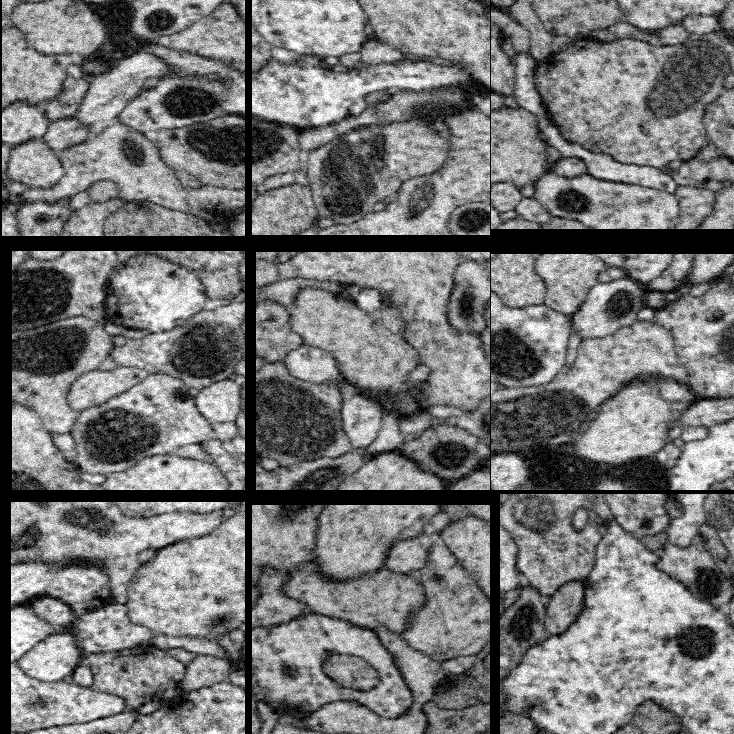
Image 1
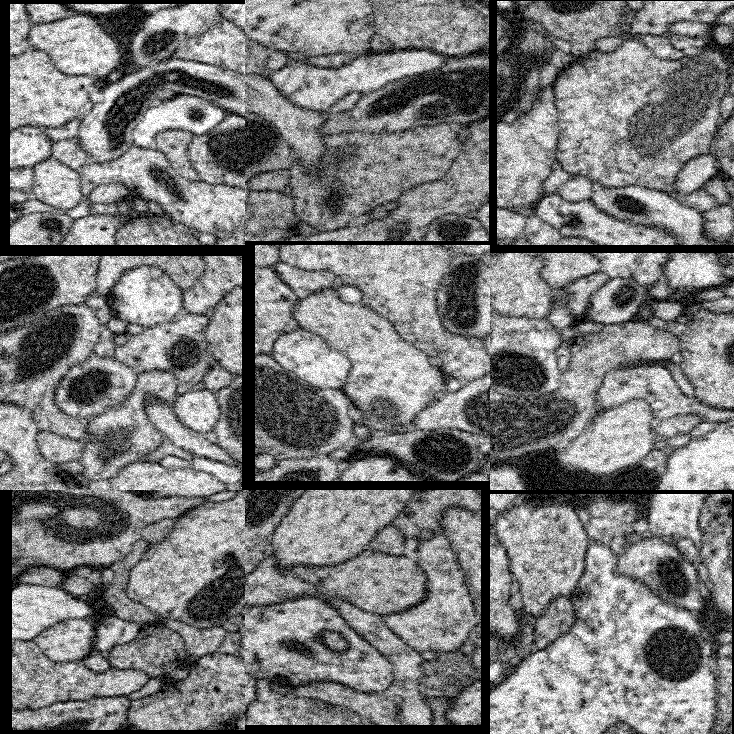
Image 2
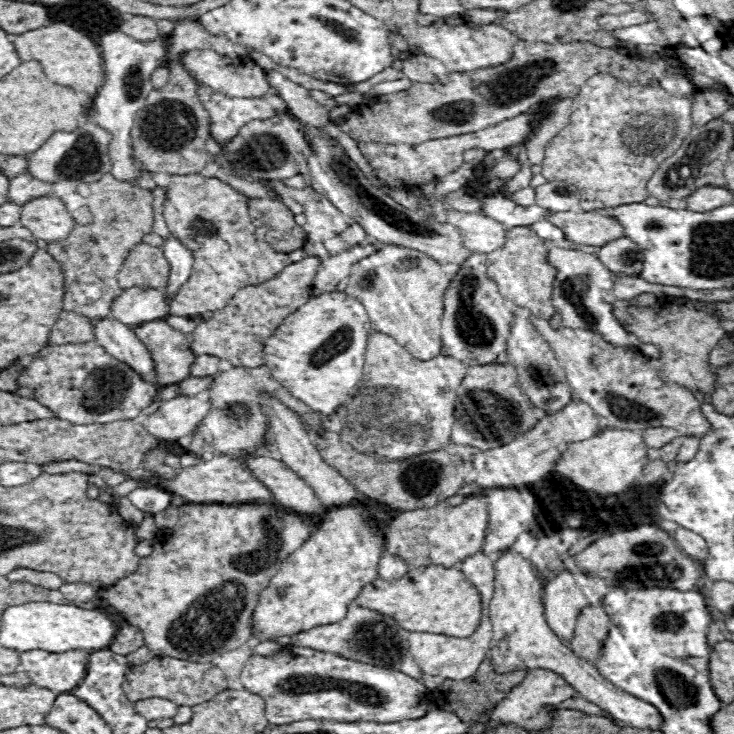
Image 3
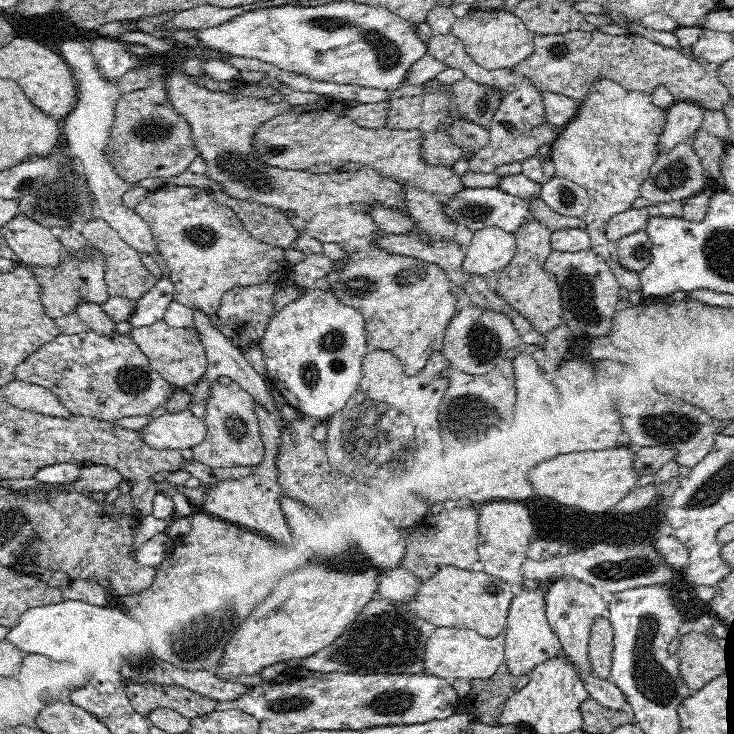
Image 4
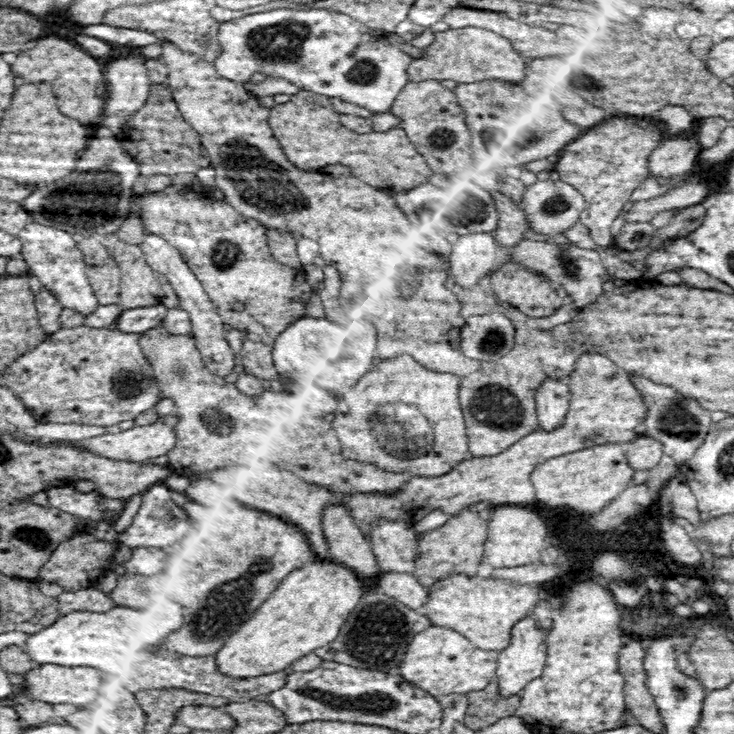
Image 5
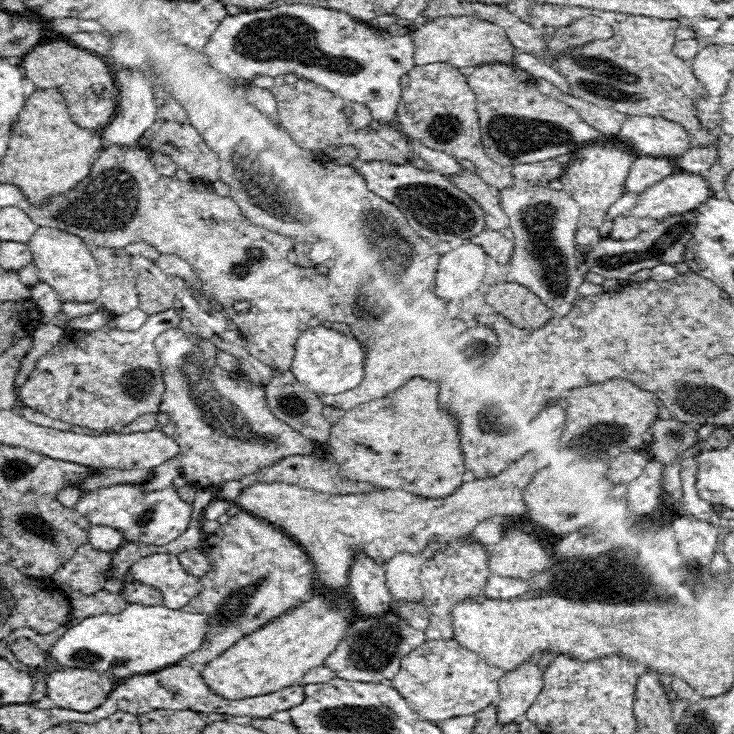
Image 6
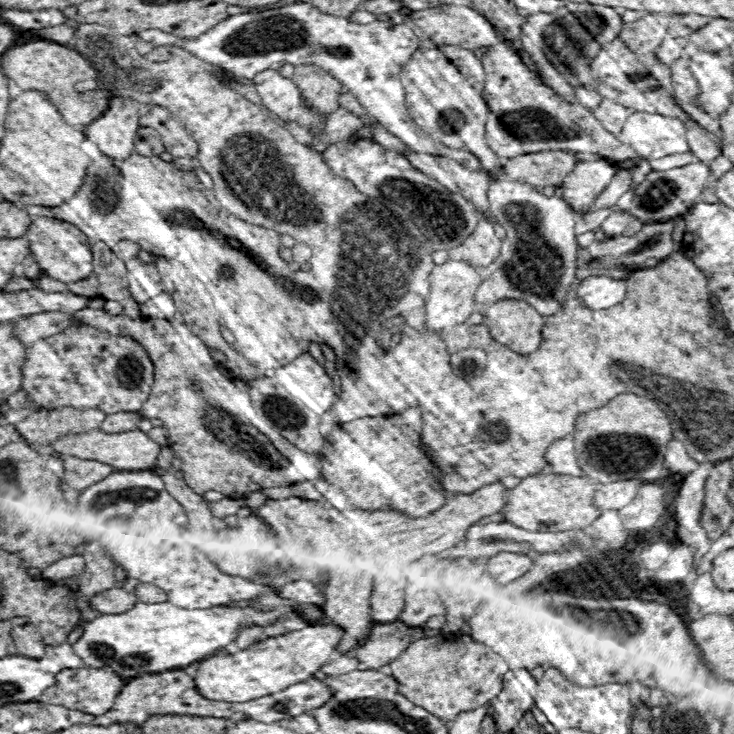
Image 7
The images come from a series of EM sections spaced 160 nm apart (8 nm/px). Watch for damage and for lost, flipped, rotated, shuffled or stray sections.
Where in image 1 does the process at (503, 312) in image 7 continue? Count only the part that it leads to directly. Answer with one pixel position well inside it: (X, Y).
(511, 275)

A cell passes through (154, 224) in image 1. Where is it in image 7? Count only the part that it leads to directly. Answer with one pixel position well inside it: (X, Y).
(143, 281)

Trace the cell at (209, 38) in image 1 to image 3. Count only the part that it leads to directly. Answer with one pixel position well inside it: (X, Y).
(237, 77)

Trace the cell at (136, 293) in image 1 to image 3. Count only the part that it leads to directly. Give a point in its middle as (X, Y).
(135, 307)

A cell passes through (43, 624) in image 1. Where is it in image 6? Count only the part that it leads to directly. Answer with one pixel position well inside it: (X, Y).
(147, 639)

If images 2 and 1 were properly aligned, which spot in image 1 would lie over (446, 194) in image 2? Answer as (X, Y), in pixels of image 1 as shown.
(456, 188)

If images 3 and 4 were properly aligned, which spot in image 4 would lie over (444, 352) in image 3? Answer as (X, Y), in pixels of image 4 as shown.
(435, 358)

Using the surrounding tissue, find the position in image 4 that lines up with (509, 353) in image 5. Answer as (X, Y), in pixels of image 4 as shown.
(497, 367)

